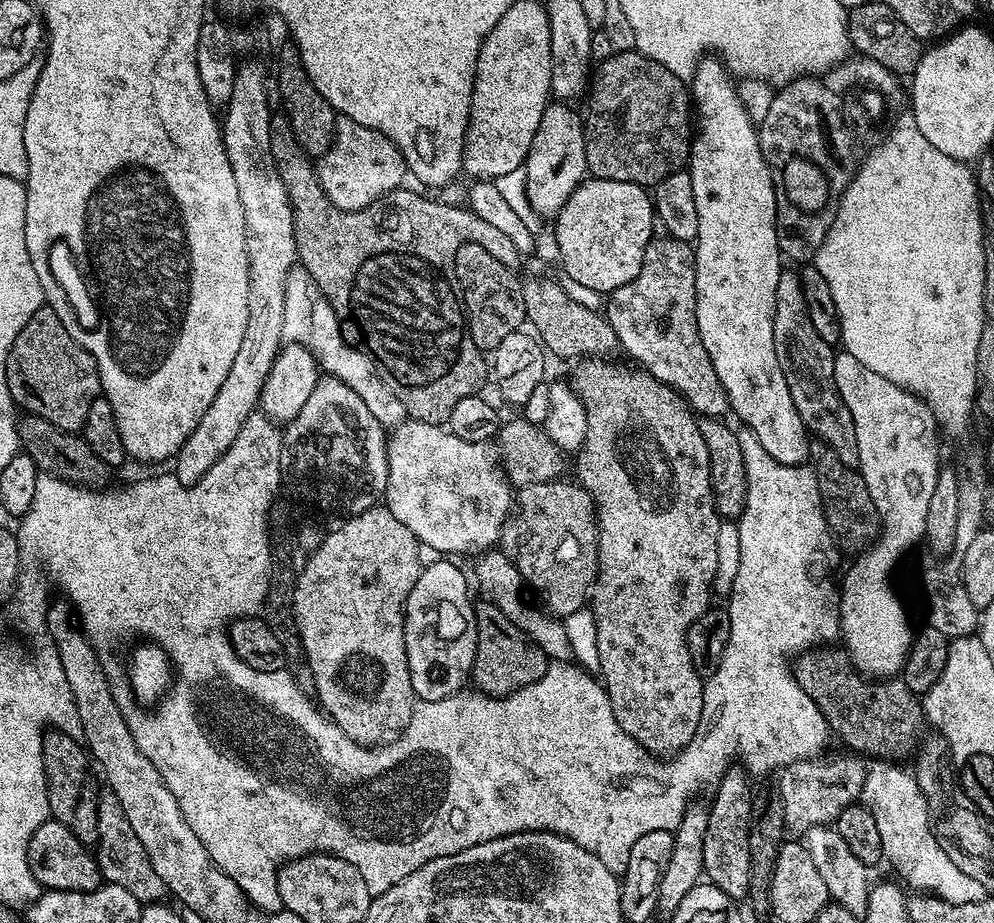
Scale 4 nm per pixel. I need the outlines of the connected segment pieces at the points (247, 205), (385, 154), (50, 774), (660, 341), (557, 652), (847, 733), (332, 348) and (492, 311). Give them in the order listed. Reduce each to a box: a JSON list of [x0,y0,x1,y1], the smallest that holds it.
[[174,62,297,485],[315,116,406,212],[40,730,100,846],[606,234,729,417],[474,550,572,661],[796,646,926,758],[306,298,406,426],[454,243,525,350]]

